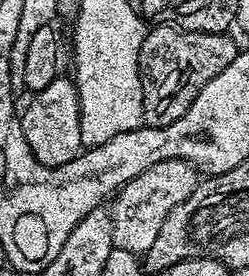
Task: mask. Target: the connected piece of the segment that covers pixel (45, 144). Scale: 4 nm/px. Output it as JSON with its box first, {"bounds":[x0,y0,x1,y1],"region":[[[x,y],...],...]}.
{"bounds":[21,75,84,169],"region":[[[57,75],[48,87],[29,98],[26,110],[21,110],[24,139],[28,139],[28,147],[32,155],[42,165],[55,169],[79,160],[84,146],[80,139],[80,103],[78,87],[73,80],[64,75]]]}

